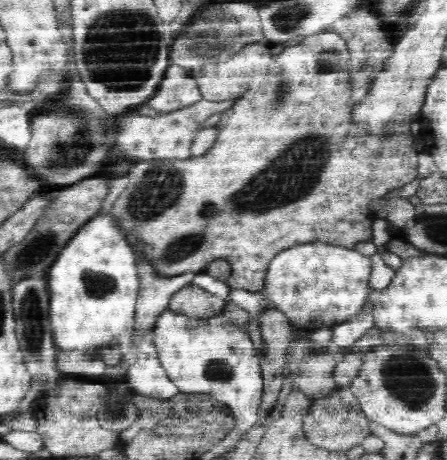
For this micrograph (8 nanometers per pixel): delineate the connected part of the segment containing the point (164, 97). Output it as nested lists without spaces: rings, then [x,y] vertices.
[[[171,62],[167,76],[161,81],[159,90],[152,96],[153,102],[149,102],[149,106],[163,112],[175,112],[203,100],[198,82],[191,78],[191,74],[187,76],[187,72],[187,68]]]

